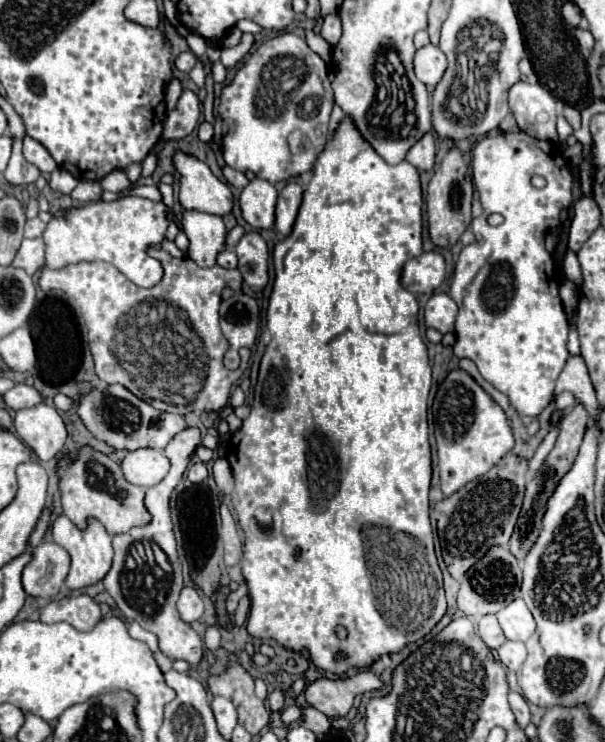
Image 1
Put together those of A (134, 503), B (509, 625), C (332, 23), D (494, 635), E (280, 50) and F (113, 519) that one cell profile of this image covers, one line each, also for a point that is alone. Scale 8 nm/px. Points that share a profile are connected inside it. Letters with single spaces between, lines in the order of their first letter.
A F
B
C
D
E

